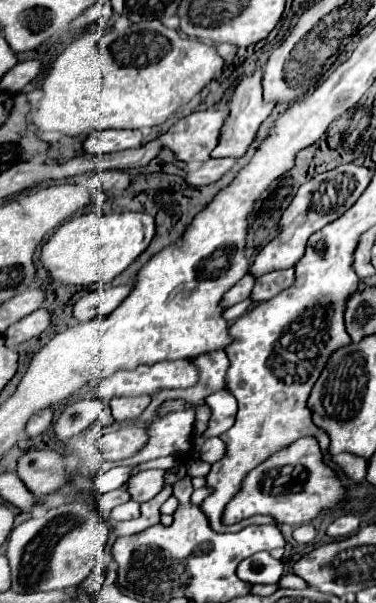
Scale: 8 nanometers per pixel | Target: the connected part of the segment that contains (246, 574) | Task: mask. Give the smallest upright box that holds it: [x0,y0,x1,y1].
[238,552,282,584]

